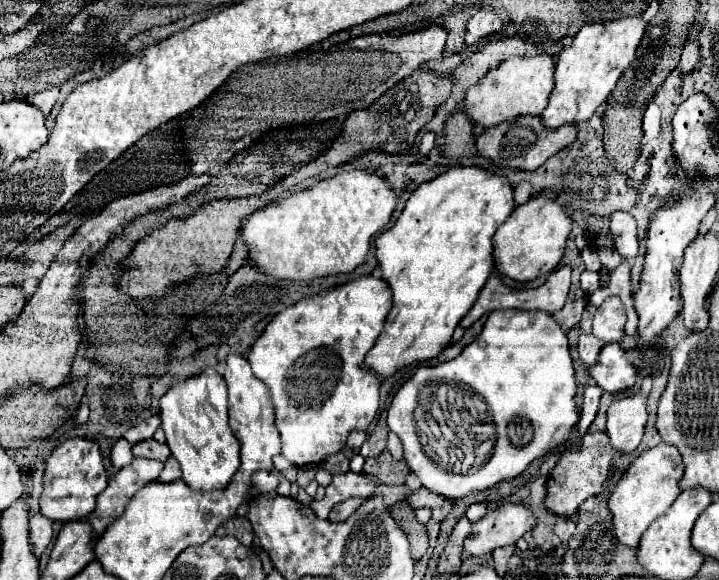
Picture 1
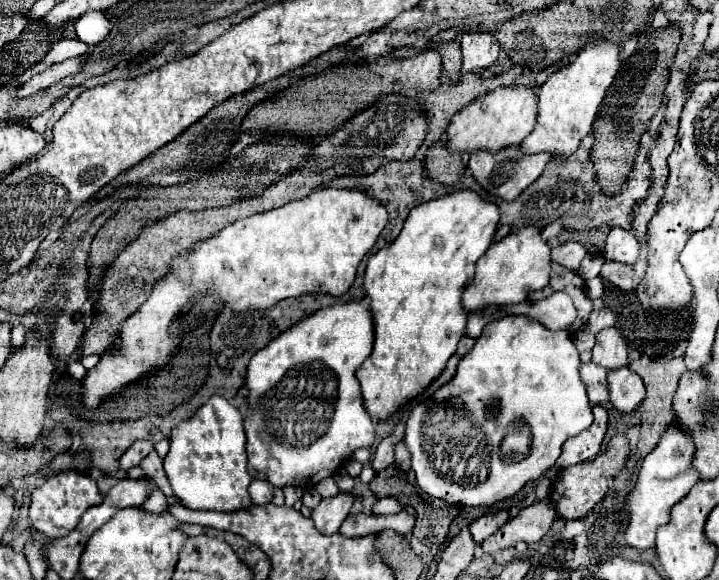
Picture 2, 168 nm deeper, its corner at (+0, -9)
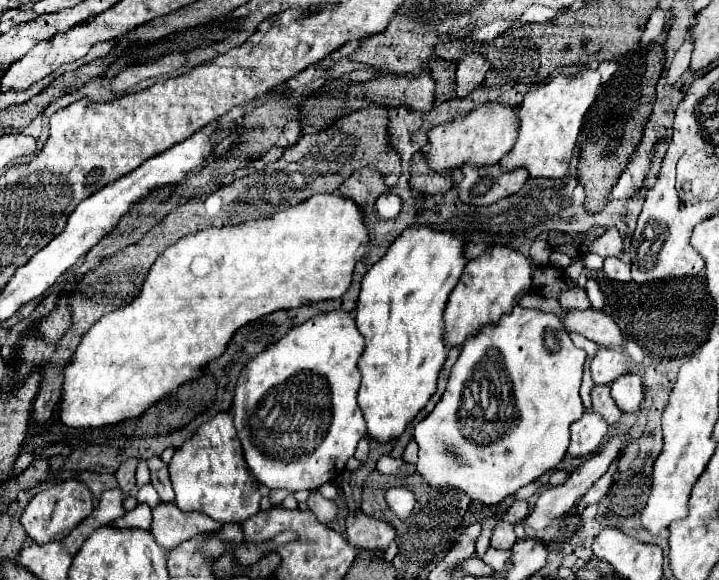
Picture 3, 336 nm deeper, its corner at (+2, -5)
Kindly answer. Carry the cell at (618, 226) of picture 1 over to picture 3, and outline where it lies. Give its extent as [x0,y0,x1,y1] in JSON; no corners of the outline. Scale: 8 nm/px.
[589,228,623,258]

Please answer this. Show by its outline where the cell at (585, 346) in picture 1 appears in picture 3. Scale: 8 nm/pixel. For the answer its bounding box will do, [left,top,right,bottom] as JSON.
[591,384,621,424]

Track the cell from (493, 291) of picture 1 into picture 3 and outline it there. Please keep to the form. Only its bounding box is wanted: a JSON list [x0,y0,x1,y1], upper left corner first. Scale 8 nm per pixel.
[561,310,625,346]

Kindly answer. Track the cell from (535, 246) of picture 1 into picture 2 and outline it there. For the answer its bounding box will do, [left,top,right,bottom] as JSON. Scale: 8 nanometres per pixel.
[461,228,551,314]

